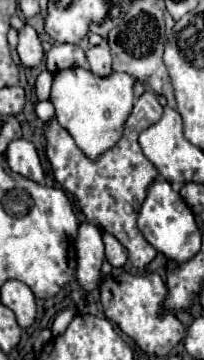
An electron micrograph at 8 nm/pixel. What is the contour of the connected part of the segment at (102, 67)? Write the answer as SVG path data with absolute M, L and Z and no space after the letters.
M95 45L87 49L87 61L95 75L109 75L111 69L111 53L105 45Z

